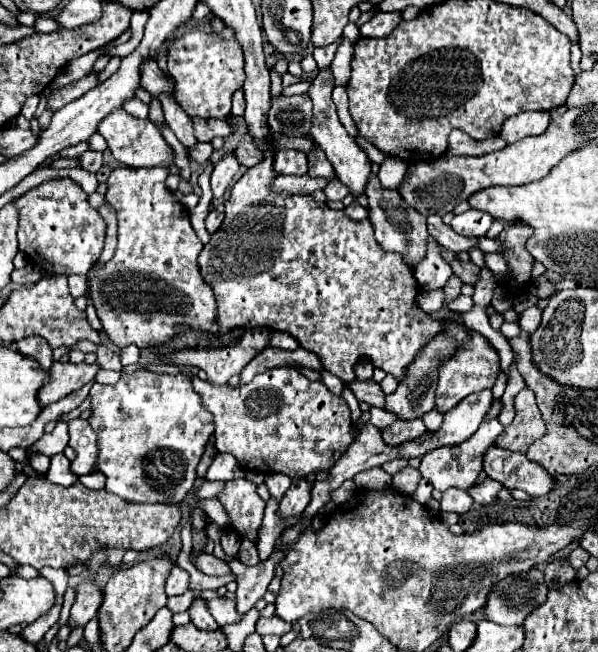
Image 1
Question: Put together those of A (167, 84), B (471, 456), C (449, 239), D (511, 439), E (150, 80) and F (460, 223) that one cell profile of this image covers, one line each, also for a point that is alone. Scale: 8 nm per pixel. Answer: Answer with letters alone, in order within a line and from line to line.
A E
B
C
D
F

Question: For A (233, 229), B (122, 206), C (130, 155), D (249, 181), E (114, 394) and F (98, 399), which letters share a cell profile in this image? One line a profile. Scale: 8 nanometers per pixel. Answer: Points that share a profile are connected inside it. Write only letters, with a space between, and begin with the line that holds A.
A D
B
C
E F

